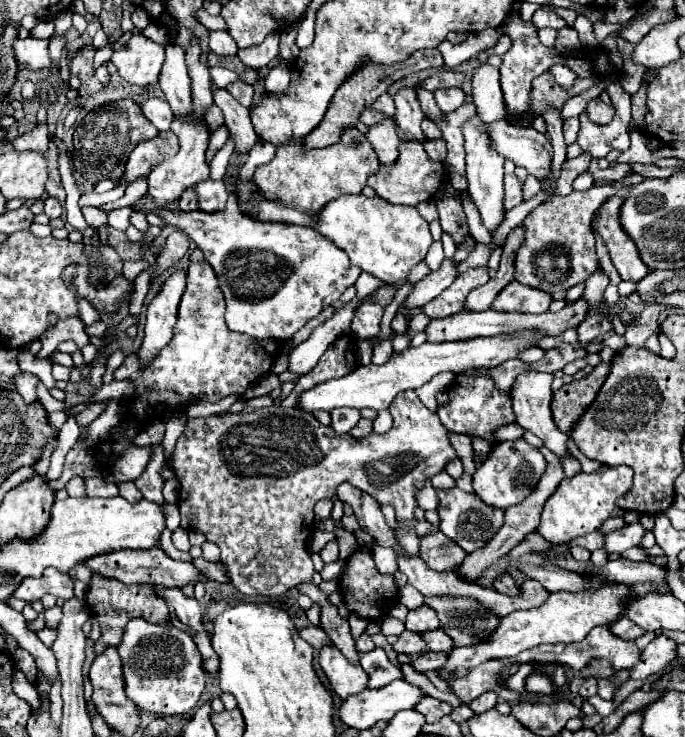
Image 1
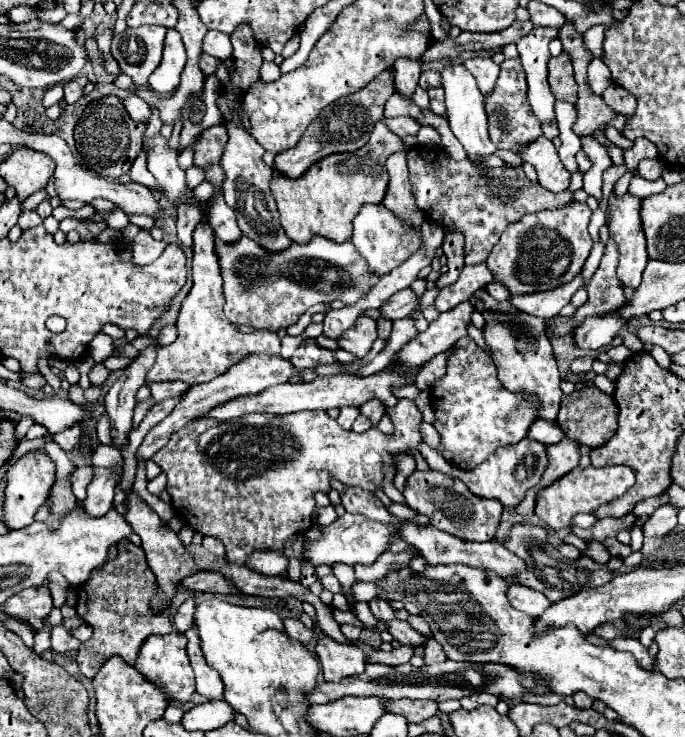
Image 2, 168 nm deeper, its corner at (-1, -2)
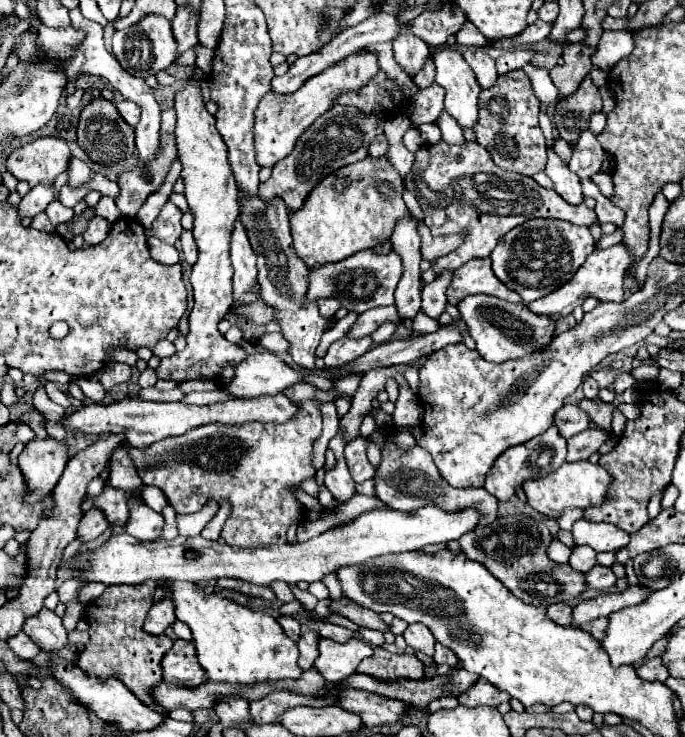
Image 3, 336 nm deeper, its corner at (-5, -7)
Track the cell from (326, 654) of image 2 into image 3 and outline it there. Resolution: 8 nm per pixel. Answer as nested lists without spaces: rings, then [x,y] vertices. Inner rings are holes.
[[[352,637],[346,643],[336,643],[332,639],[320,639],[318,649],[320,649],[320,655],[314,667],[330,683],[344,681],[356,671],[362,659],[372,655],[372,645],[360,637]]]

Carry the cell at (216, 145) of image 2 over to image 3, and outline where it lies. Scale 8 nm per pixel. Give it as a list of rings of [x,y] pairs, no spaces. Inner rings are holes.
[[[196,67],[190,83],[174,95],[174,111],[176,111],[176,147],[182,163],[182,181],[184,195],[194,217],[192,235],[198,245],[198,261],[192,267],[190,283],[194,289],[194,307],[190,311],[190,333],[188,345],[184,351],[174,353],[160,361],[156,369],[158,379],[172,381],[188,381],[188,379],[218,379],[220,371],[230,363],[236,367],[248,353],[228,343],[220,331],[218,321],[232,307],[232,265],[230,265],[230,235],[234,223],[238,219],[238,191],[236,181],[232,179],[232,171],[228,167],[228,149],[224,147],[222,135],[216,131],[216,119],[208,113],[200,81],[206,73]]]

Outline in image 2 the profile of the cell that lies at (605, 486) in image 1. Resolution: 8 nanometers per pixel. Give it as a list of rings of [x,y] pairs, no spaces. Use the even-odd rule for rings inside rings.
[[[588,466],[586,470],[576,468],[572,472],[568,472],[564,478],[556,480],[552,486],[544,488],[538,494],[538,502],[536,502],[536,516],[542,520],[544,526],[552,528],[554,532],[560,530],[570,530],[572,528],[572,520],[576,514],[586,512],[592,514],[598,510],[598,506],[626,494],[626,490],[634,484],[634,474],[628,466],[606,466],[606,468],[594,468]]]

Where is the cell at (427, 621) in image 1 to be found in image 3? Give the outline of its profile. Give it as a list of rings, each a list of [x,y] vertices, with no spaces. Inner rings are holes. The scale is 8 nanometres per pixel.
[[[412,623],[408,625],[408,629],[404,631],[404,639],[410,647],[422,651],[424,655],[432,657],[434,655],[434,645],[436,645],[436,639],[434,635],[428,631],[428,627],[424,627],[422,623]]]

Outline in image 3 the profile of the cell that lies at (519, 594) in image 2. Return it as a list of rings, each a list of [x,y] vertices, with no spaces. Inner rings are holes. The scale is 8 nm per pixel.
[[[554,603],[546,611],[548,611],[548,617],[552,621],[556,621],[558,625],[562,625],[562,627],[570,627],[572,625],[572,607],[570,605]]]

